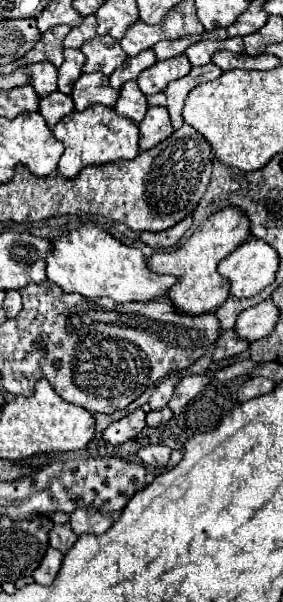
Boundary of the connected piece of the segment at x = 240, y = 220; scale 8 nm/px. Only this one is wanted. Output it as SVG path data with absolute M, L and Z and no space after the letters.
M224 208L212 216L208 216L200 228L194 230L194 234L172 252L154 252L146 264L148 270L156 274L172 274L178 278L178 282L168 290L168 298L176 312L186 312L188 316L198 316L206 312L214 312L218 306L222 306L228 298L228 280L224 280L216 266L222 258L226 258L230 252L234 252L246 238L250 236L250 222L246 216L236 212L236 208Z

